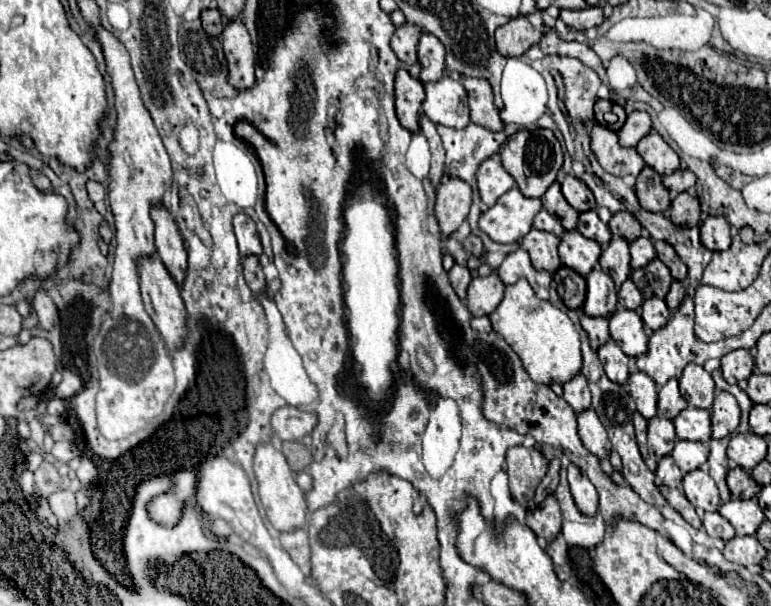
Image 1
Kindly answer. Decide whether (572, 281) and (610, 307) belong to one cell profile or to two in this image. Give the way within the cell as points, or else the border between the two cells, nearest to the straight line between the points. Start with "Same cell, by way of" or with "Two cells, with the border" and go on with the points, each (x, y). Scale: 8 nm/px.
Two cells, with the border (581, 311), (586, 299), (587, 282), (585, 277)

